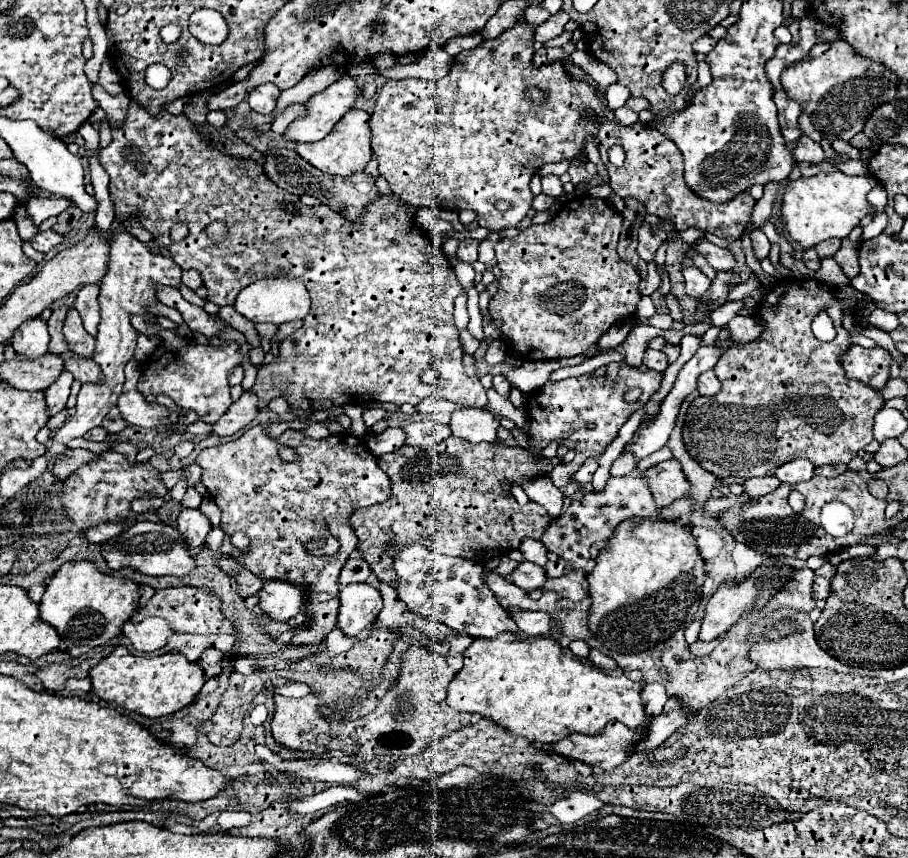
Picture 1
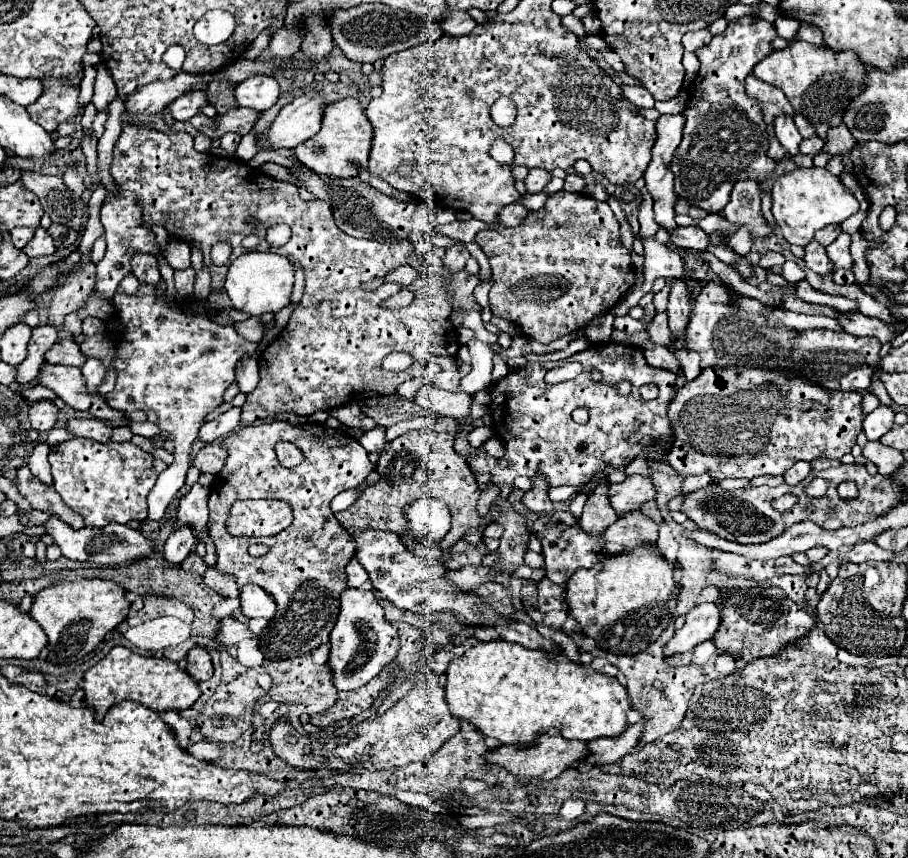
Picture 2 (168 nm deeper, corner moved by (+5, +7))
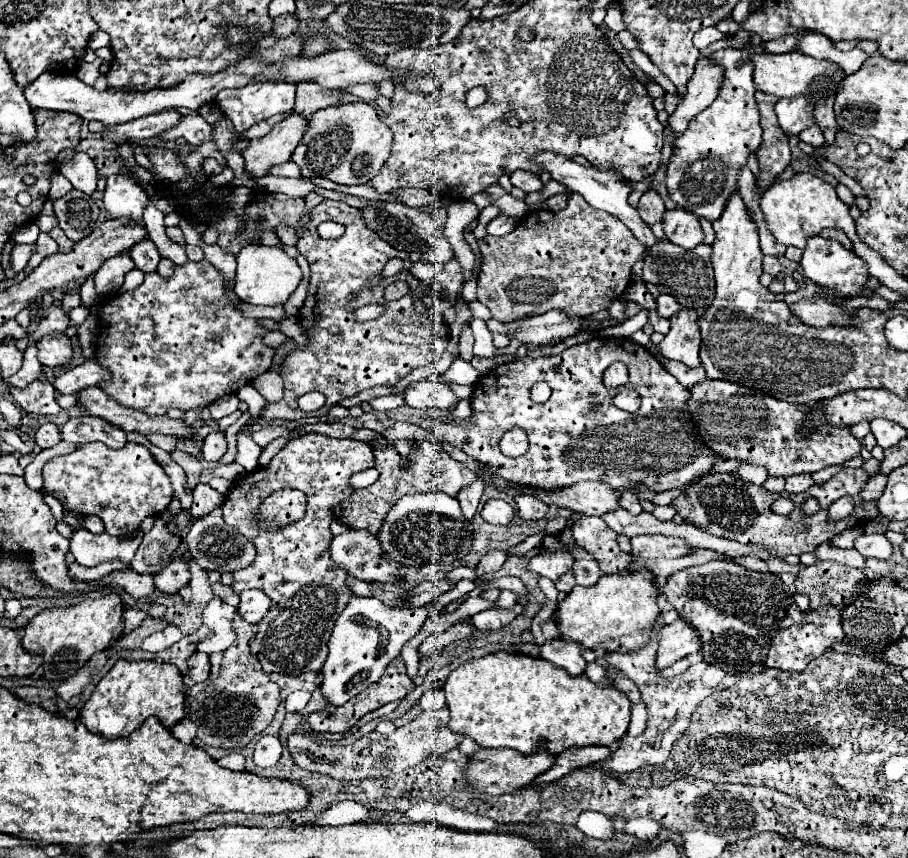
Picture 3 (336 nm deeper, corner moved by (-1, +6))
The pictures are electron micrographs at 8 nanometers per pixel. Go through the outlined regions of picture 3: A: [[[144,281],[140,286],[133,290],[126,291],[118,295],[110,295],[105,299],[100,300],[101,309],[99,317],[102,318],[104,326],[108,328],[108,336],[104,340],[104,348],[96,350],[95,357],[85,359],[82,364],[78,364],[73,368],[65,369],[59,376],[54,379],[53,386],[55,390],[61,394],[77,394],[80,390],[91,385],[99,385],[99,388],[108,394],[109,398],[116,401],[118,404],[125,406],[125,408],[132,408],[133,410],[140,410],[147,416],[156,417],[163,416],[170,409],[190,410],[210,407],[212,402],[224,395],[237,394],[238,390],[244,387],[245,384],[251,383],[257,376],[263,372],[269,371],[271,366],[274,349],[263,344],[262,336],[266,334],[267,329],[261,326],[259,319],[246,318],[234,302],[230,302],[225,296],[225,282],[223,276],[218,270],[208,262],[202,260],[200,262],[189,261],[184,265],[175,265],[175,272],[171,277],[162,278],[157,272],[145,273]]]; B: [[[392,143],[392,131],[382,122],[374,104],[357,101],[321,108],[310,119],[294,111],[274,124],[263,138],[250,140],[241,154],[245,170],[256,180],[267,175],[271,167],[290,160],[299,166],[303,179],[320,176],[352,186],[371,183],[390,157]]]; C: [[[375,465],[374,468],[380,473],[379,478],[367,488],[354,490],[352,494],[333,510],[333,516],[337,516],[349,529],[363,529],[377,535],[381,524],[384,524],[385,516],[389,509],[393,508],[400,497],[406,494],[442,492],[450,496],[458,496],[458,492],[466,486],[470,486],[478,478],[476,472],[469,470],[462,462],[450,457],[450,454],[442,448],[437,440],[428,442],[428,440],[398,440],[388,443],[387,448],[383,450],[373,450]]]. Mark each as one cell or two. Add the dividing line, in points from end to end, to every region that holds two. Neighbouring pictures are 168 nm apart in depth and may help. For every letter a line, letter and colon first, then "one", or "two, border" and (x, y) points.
A: two, border (94, 358), (110, 374), (110, 379), (99, 385)
B: two, border (309, 119), (307, 129), (291, 153), (291, 160)
C: one

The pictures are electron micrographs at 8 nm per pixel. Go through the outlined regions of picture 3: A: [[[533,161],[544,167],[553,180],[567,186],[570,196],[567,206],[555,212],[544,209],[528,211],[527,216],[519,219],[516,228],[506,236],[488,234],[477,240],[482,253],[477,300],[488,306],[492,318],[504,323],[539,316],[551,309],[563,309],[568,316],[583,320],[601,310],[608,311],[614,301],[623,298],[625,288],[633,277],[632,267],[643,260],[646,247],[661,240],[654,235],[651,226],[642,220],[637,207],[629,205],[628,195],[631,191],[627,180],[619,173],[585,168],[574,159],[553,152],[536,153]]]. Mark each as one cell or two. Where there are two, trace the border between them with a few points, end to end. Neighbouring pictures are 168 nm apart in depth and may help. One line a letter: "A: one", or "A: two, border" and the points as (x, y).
A: two, border (569, 192), (575, 191), (593, 207), (603, 209), (614, 215), (645, 247)

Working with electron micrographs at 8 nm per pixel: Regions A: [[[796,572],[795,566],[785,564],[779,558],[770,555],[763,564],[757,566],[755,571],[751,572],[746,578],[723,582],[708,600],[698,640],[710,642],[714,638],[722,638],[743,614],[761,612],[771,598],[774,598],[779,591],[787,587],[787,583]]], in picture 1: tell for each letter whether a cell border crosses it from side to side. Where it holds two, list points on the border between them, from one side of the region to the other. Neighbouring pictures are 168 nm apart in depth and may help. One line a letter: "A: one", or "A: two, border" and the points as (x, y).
A: one

